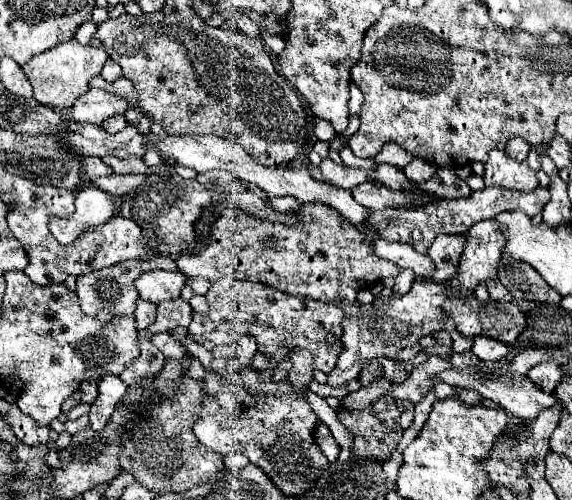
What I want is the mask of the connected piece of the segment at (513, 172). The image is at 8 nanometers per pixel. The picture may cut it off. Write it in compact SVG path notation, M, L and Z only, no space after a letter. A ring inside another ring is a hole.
M504 150L490 152L484 172L484 184L508 188L508 190L522 190L522 192L530 192L538 188L536 174L528 168L528 164L508 158Z

